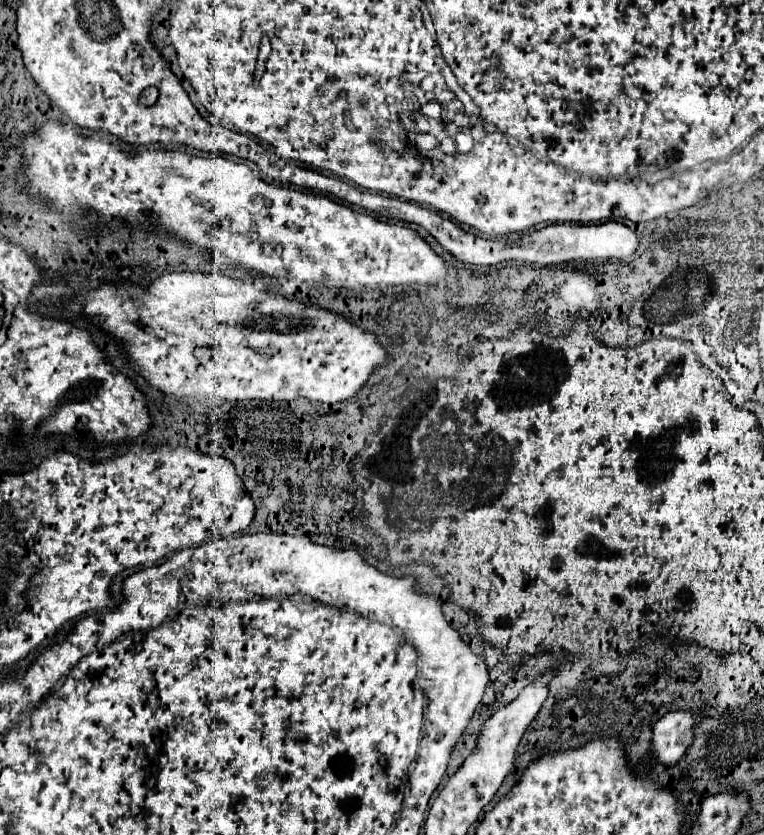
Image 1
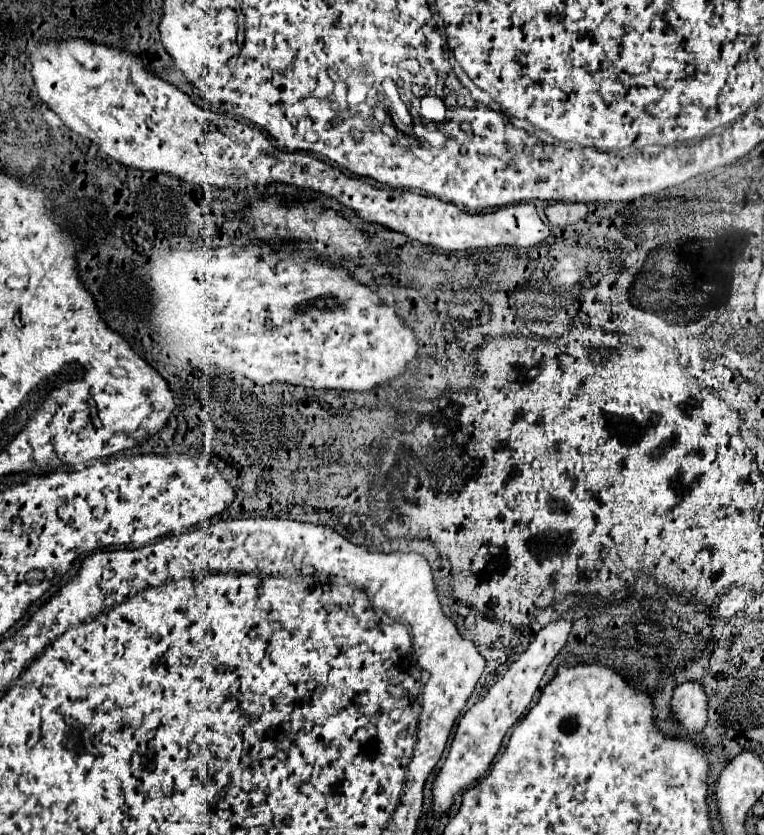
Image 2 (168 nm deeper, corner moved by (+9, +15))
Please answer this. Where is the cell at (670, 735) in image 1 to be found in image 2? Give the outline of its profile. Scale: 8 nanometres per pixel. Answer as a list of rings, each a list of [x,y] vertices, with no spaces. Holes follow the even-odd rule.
[[[696,681],[682,683],[674,689],[670,711],[682,731],[698,733],[706,725],[706,693]]]

